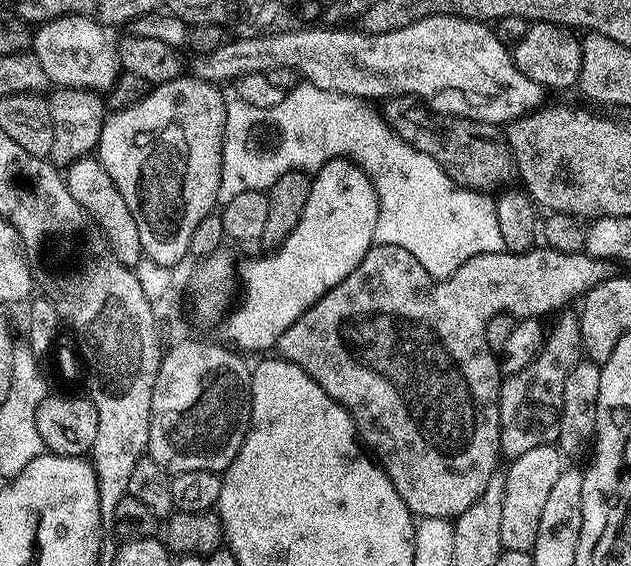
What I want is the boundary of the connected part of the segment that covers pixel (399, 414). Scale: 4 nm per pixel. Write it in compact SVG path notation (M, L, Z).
M375 243L374 247L368 250L368 254L364 254L360 266L356 266L356 270L352 270L352 274L348 274L344 282L328 290L324 298L320 298L305 314L296 318L296 322L292 322L288 330L284 330L284 334L278 339L276 352L281 359L300 366L304 374L311 376L320 385L324 394L328 394L336 403L344 406L354 417L354 428L358 432L361 443L369 449L373 459L386 472L392 486L396 486L396 494L404 498L411 514L418 518L427 516L454 520L460 514L464 514L464 510L468 510L468 506L472 506L472 502L476 502L480 494L484 494L484 486L488 486L488 478L492 478L492 474L500 468L498 460L500 461L502 450L500 442L502 423L498 397L503 377L497 371L482 372L482 352L484 353L488 322L492 322L492 318L504 315L515 318L542 318L545 317L545 312L557 313L573 305L570 303L574 298L576 300L585 296L597 284L610 279L615 272L615 265L611 261L597 260L587 256L585 252L564 254L555 248L535 246L528 252L503 250L492 254L476 254L476 258L468 258L468 262L464 262L464 266L460 266L460 270L453 272L447 280L436 283L434 277L428 274L426 264L419 257L408 254L408 250L400 250L400 246Z

